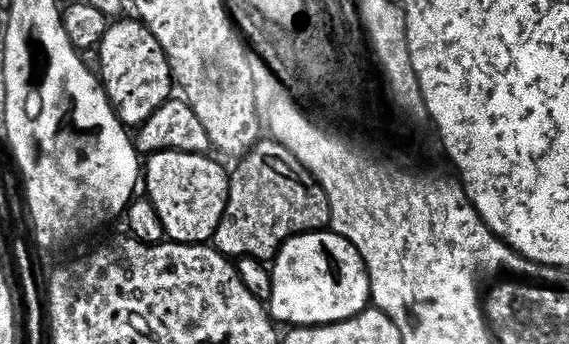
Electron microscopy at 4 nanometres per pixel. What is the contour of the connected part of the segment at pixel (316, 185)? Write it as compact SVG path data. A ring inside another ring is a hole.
M264 138L237 163L238 170L231 173L225 216L212 241L219 252L217 261L227 274L236 272L228 256L234 256L236 260L253 258L268 262L290 237L323 231L329 225L331 208L327 192L320 181L306 169L292 163L289 156L285 145L275 139Z

